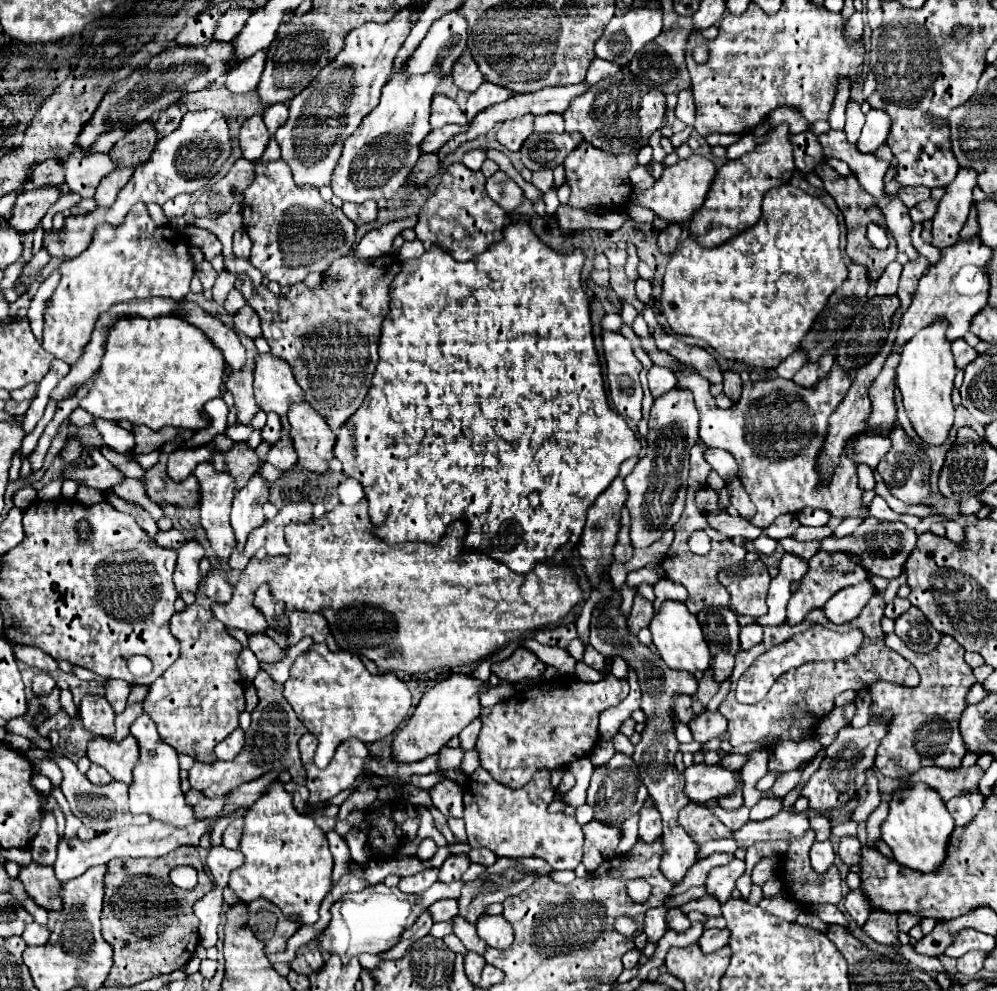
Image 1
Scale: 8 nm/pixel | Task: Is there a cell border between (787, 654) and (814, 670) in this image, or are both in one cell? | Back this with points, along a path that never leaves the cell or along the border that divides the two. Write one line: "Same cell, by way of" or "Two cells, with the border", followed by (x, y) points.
Two cells, with the border (759, 701), (766, 697), (777, 679), (783, 673), (789, 671), (789, 669), (800, 667), (809, 661), (843, 660), (852, 657), (859, 651), (862, 644)

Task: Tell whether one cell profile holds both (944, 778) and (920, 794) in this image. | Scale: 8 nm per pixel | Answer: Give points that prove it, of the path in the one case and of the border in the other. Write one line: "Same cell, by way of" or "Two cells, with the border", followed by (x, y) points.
Two cells, with the border (902, 786), (918, 783), (927, 784), (939, 793), (942, 800), (946, 802)

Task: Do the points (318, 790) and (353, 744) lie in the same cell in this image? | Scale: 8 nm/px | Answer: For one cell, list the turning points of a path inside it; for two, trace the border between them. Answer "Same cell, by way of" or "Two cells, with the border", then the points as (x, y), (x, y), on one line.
Same cell, by way of (326, 781)

